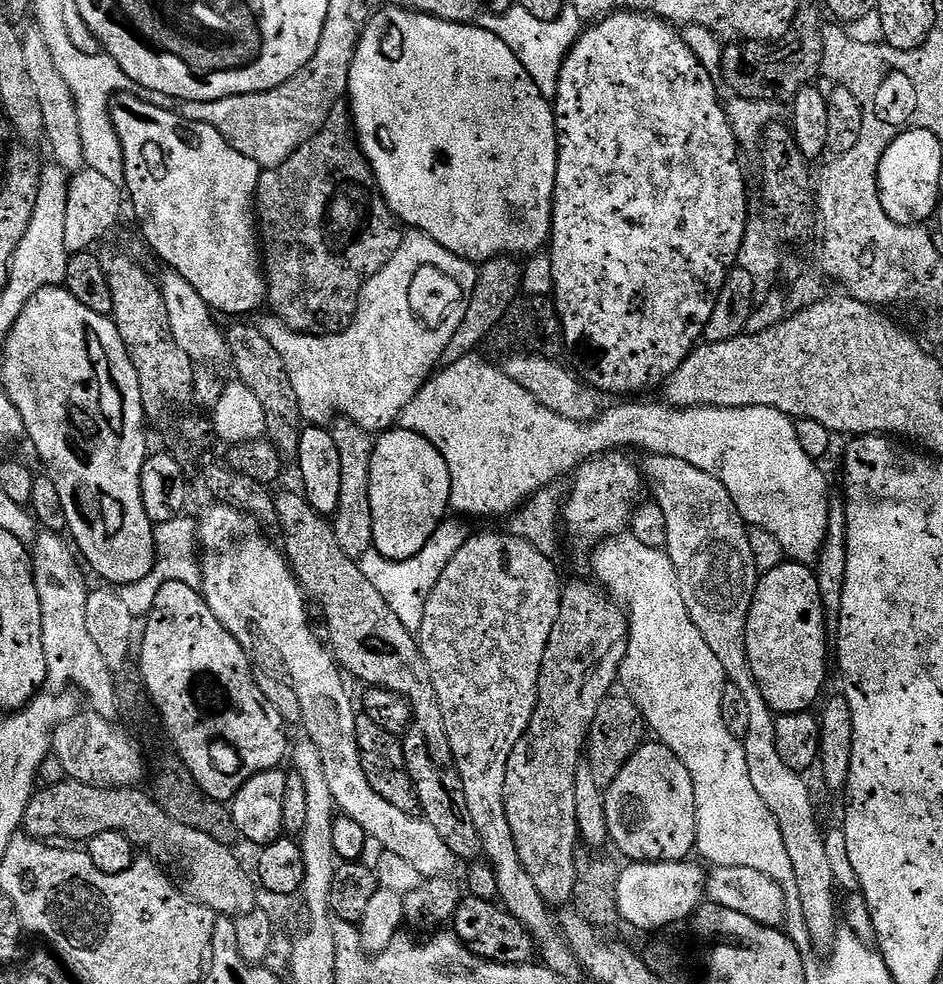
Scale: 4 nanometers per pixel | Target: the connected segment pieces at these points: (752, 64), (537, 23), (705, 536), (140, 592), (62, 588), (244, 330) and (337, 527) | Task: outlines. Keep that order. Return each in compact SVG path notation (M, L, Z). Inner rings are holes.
M804 6L789 32L776 43L729 43L721 58L722 80L728 83L727 91L748 100L795 100L803 88L815 85L821 75L825 25L818 9Z
M571 4L564 6L556 22L542 22L520 7L515 9L515 14L516 18L501 26L500 36L510 50L513 50L526 72L530 74L531 80L538 86L542 96L549 100L555 99L562 66L565 64L569 51L584 31L584 23Z
M658 456L654 463L654 503L662 510L662 518L666 518L666 551L678 574L682 602L686 602L694 626L698 626L702 638L706 638L706 646L710 646L714 658L722 662L727 683L742 690L743 697L750 704L750 728L742 738L746 766L750 766L750 782L754 782L754 790L758 790L762 802L766 802L770 814L774 814L782 832L782 842L786 842L786 854L792 863L794 892L800 898L800 912L804 915L808 939L823 950L831 949L836 943L838 927L836 896L832 893L832 861L827 856L825 833L816 821L816 808L804 785L805 777L790 770L778 754L776 716L762 698L746 654L746 622L758 583L758 569L752 557L746 525L726 486L722 486L718 478L678 458Z
M181 514L172 521L159 525L156 534L156 565L142 578L133 584L123 585L119 589L120 598L132 611L133 617L144 618L152 611L154 598L166 582L182 582L186 586L199 589L201 587L201 557L198 555L198 524L188 514Z
M41 531L30 548L32 577L42 606L42 646L46 654L48 684L73 684L81 688L93 708L89 709L97 717L112 722L118 716L114 673L106 666L106 658L102 658L94 638L90 638L90 630L86 630L90 585L84 581L85 569L77 553L66 540L64 545L63 539L63 535L55 532Z
M236 322L226 332L228 354L235 370L237 379L250 388L264 408L266 414L266 438L277 449L284 460L295 459L300 451L301 424L297 395L294 394L293 382L285 366L285 355L279 352L280 348L269 342L260 332L257 325L248 325L248 322Z
M355 430L348 438L337 437L335 446L338 448L341 463L341 493L336 511L332 515L332 525L338 546L348 557L359 560L372 548L373 514L370 507L370 460L373 458L373 437L364 430Z

